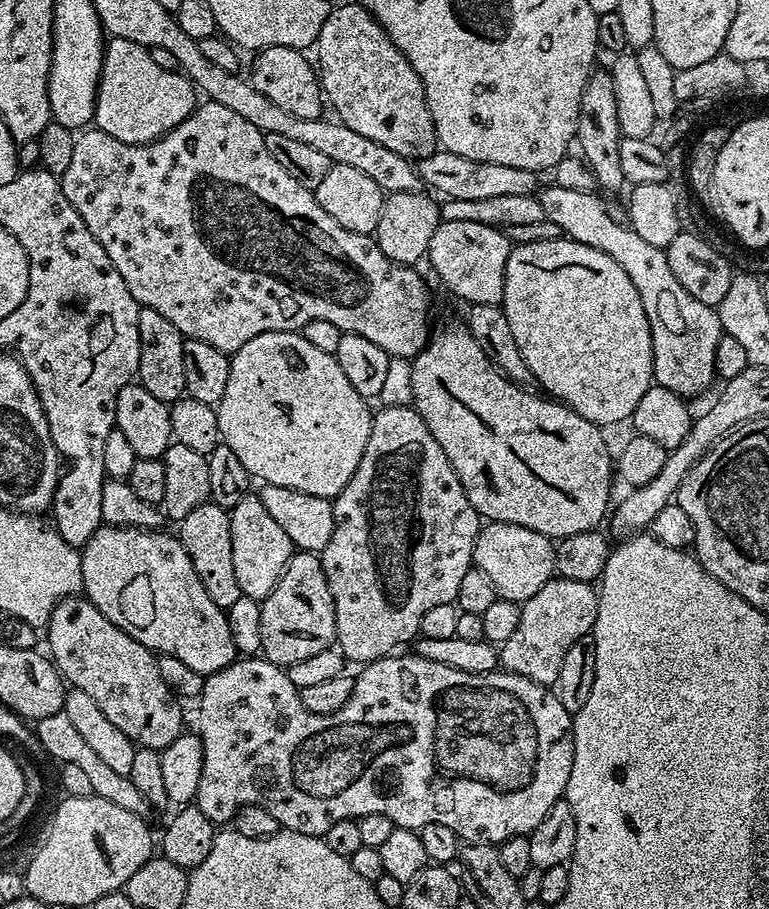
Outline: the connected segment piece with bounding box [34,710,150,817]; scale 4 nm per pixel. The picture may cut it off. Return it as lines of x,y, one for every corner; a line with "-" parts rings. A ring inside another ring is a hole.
63,710
35,721
34,740
37,745
40,743
44,747
45,754
53,756
56,762
79,766
86,773
86,779
92,787
92,795
106,798
106,802
114,802
114,806
122,806
122,810
130,810
130,814
138,814
143,817
149,815
150,805
146,798
138,792
131,778
117,774
112,767
106,766
106,762
102,762
102,758
98,758
98,754
94,754
94,750
90,750
90,746
86,746
82,734
78,734
78,730
70,722
70,718
66,718

